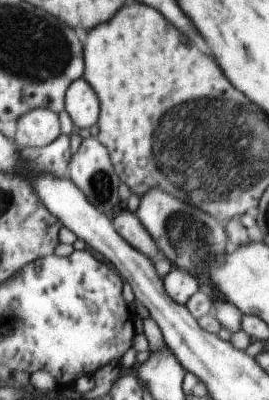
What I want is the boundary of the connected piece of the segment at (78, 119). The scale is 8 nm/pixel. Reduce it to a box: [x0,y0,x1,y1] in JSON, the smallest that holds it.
[66,78,102,129]

